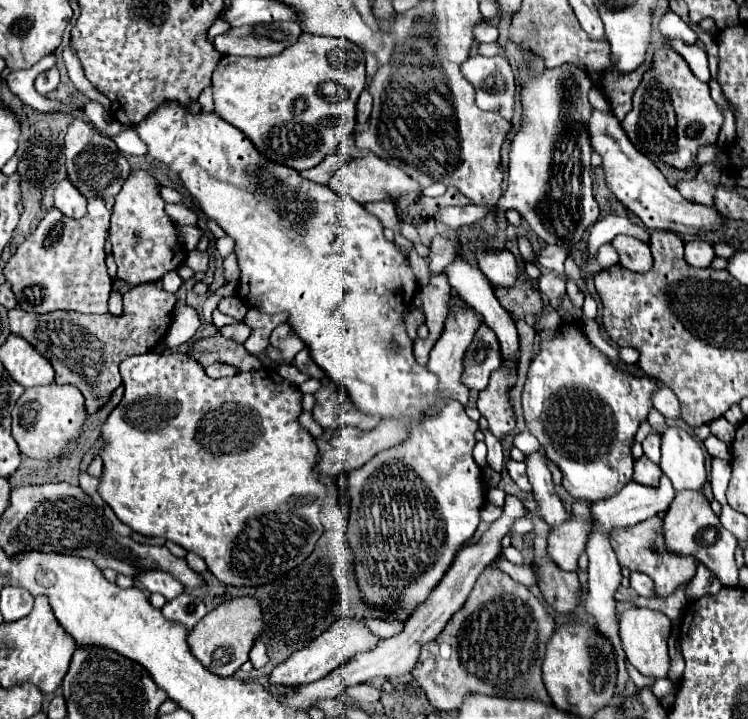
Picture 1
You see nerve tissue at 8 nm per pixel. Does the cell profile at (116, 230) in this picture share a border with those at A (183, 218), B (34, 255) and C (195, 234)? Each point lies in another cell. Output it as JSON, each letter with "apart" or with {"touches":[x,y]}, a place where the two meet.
{"A":{"touches":[168,215]},"B":{"touches":[109,222]},"C":{"touches":[180,239]}}

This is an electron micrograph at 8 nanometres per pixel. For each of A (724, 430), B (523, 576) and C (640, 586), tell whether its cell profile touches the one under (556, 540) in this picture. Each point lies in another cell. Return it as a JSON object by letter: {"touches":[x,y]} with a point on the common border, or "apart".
{"A":"apart","B":"apart","C":"apart"}

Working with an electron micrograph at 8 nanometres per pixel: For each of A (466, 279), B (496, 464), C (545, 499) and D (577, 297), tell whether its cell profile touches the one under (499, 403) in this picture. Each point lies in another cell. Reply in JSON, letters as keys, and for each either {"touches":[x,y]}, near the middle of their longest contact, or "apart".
{"A":{"touches":[509,369]},"B":{"touches":[492,435]},"C":"apart","D":"apart"}

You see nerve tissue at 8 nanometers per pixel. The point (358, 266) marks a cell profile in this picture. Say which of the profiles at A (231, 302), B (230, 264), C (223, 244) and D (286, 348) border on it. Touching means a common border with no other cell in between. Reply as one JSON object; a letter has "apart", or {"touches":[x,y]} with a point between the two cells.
{"A":{"touches":[242,300]},"B":{"touches":[237,265]},"C":{"touches":[233,241]},"D":{"touches":[295,334]}}

